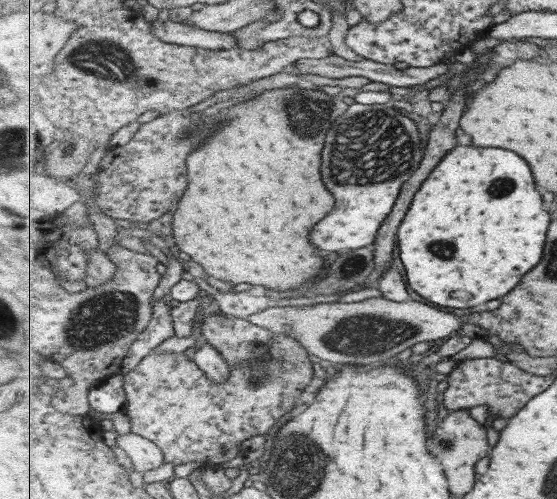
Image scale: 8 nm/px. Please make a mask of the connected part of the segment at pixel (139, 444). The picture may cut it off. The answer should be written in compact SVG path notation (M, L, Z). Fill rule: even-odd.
M131 431L119 437L119 447L124 449L132 459L134 470L138 473L146 473L154 469L160 469L167 463L164 451L151 439L142 437Z

